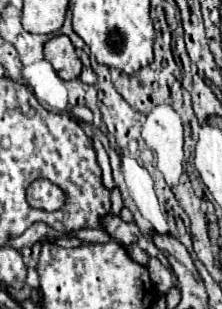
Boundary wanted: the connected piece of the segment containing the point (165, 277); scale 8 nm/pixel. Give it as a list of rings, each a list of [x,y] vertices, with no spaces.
[[[150,257],[150,261],[148,261],[146,267],[148,267],[148,273],[150,273],[152,283],[156,285],[156,289],[158,289],[160,293],[166,293],[166,291],[174,285],[172,273],[170,273],[156,257]]]

